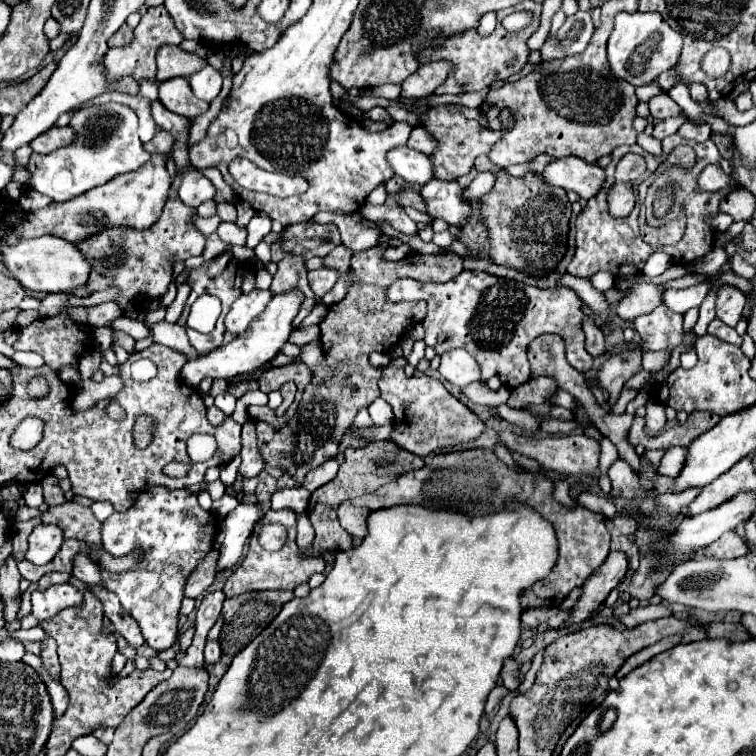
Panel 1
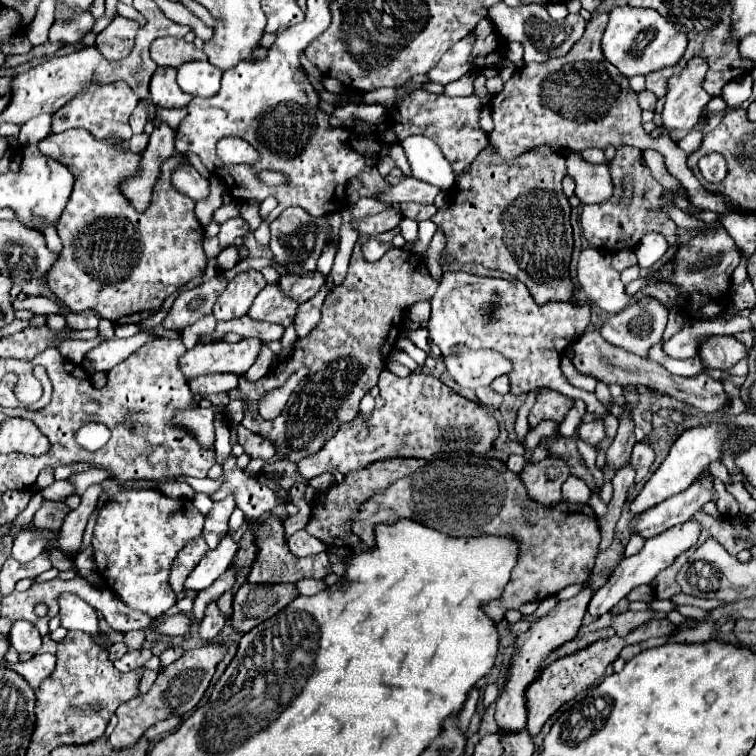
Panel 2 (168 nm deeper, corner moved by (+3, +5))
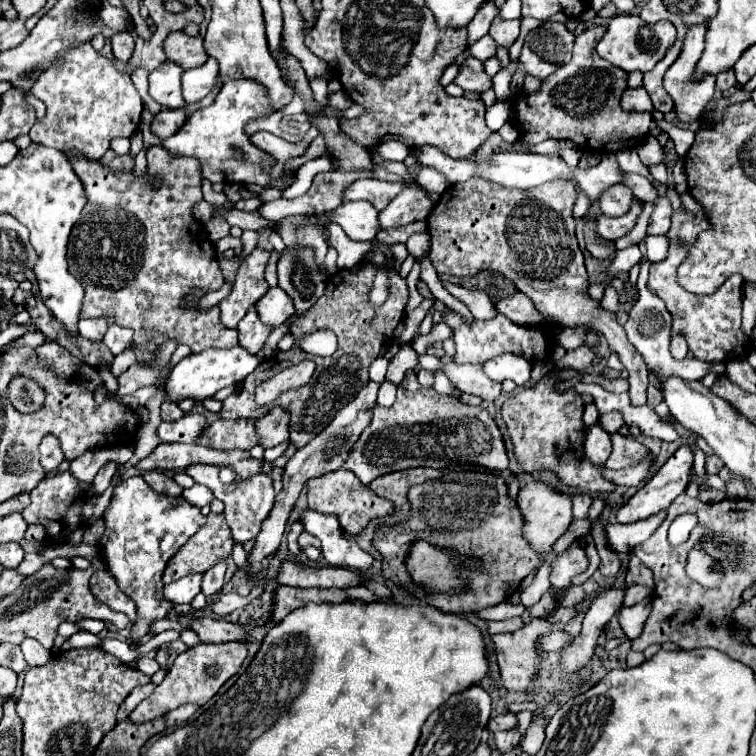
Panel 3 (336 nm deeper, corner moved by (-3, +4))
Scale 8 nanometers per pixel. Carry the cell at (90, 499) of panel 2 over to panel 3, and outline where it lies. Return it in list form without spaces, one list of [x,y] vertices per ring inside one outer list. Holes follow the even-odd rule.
[[[109,462],[109,464],[105,464],[105,466],[97,472],[97,476],[95,476],[95,480],[93,480],[93,494],[95,494],[95,496],[99,496],[101,492],[105,492],[105,490],[109,488],[111,476],[115,474],[115,470],[117,470],[117,464]]]

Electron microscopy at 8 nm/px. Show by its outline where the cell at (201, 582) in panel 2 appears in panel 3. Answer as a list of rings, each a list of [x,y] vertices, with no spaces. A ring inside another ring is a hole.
[[[191,574],[185,576],[177,582],[171,582],[165,586],[165,598],[175,602],[175,604],[191,604],[191,600],[201,592],[201,582],[203,582],[203,574]]]

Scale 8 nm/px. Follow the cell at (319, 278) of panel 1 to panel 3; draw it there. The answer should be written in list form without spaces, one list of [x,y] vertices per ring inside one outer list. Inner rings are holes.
[[[275,286],[275,288],[269,288],[265,292],[265,296],[257,302],[257,312],[265,324],[279,326],[295,312],[295,308],[293,308],[287,292],[283,292],[279,286]]]

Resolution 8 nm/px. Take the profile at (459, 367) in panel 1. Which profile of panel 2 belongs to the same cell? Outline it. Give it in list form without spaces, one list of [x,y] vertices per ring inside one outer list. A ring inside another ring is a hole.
[[[457,347],[457,353],[443,357],[443,363],[449,375],[461,387],[469,389],[491,385],[499,375],[509,375],[513,371],[511,361],[493,349],[469,351],[467,347]]]

